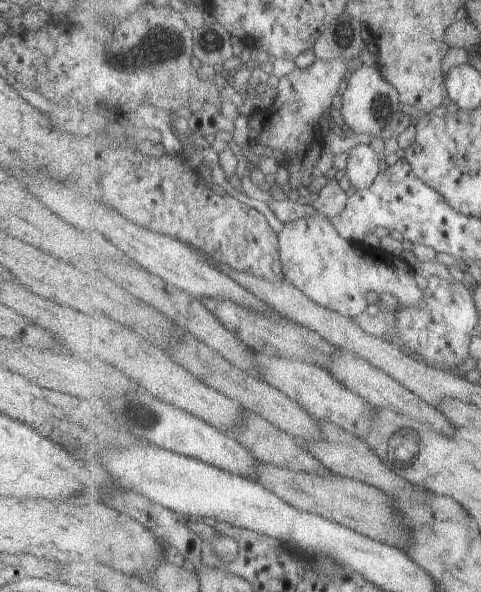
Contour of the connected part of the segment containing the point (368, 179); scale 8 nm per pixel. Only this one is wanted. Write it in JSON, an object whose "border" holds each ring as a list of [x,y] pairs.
{"border":[[[361,145],[350,152],[347,175],[351,183],[358,189],[374,186],[386,164],[372,146]]]}

